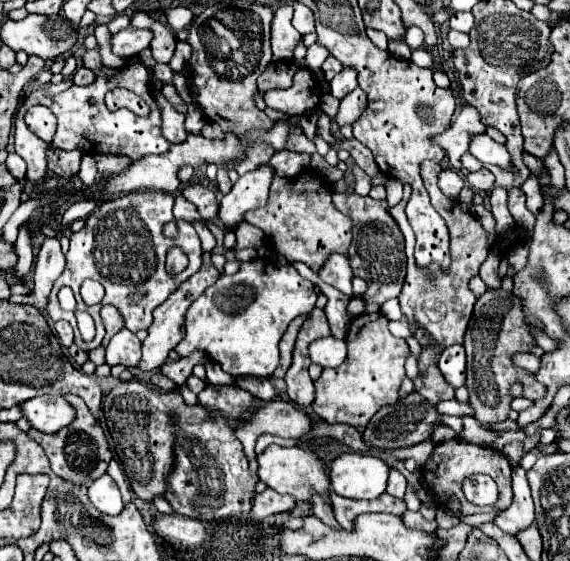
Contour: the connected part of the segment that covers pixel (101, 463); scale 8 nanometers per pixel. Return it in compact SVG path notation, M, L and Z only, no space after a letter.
M66 393L64 399L70 401L70 405L76 411L74 421L68 427L60 429L58 433L42 433L42 431L36 431L36 429L28 429L28 437L32 437L46 451L46 455L50 459L50 465L52 465L52 471L58 477L68 479L68 481L72 481L76 485L86 485L88 487L98 477L102 477L106 473L106 467L108 467L108 463L112 459L112 453L108 449L108 441L104 437L102 427L94 421L94 415L86 407L82 397Z

